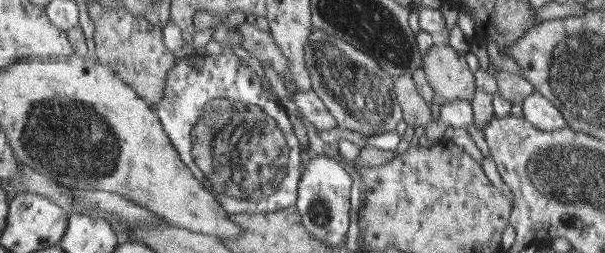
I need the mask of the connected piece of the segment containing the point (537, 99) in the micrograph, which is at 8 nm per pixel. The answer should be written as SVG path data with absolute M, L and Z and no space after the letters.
M533 92L525 98L522 105L523 117L536 128L545 131L553 131L567 125L553 105L547 103L547 99L539 93Z

